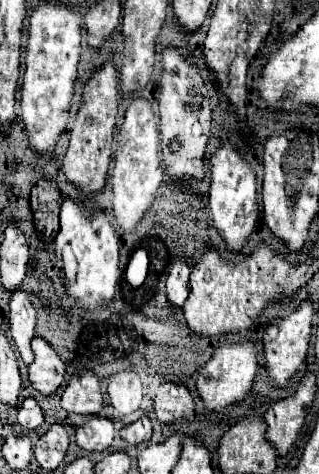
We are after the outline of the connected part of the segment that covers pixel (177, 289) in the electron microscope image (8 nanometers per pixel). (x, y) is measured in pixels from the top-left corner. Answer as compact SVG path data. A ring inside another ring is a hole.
M177 257L171 261L169 277L167 277L167 299L173 309L181 309L189 295L189 273L191 267L185 259Z

